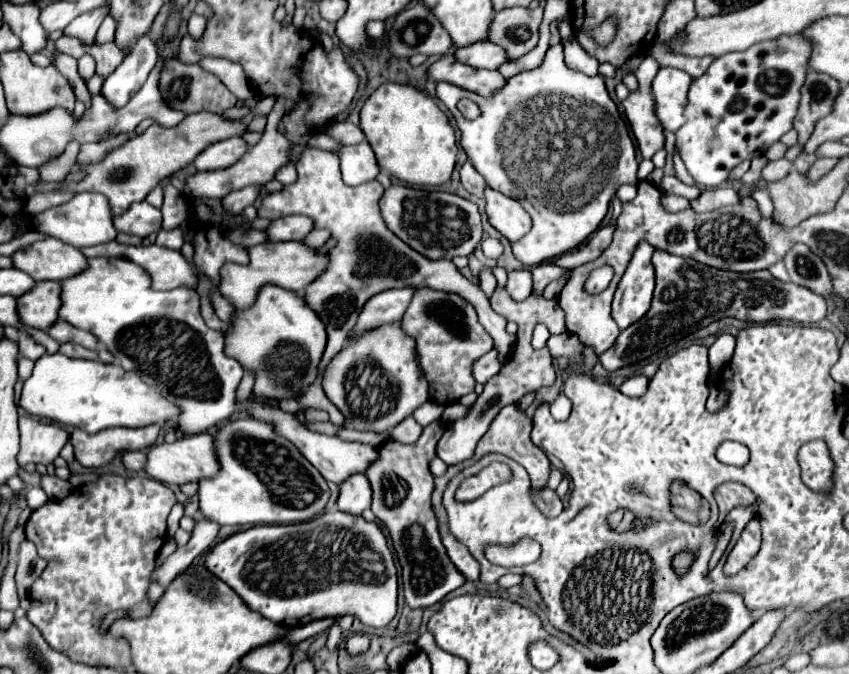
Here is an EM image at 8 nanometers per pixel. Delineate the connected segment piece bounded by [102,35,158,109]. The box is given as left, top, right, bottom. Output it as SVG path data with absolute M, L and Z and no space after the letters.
M142 35L134 45L132 53L122 61L122 65L104 81L102 97L114 107L124 107L132 95L140 91L146 83L148 73L156 65L156 47L150 35Z

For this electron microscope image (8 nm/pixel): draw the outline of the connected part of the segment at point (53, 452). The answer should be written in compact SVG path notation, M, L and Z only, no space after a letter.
M22 415L18 419L20 427L20 451L16 455L18 465L24 467L28 463L50 465L68 443L68 433L60 425L44 423L32 419L30 415Z

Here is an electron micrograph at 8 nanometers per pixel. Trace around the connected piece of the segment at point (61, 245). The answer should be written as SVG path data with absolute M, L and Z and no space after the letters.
M52 237L14 253L12 259L18 269L24 269L30 277L36 277L38 281L62 281L62 279L74 277L74 275L82 273L84 269L88 269L88 259L80 253L80 249L76 249L64 241L52 239Z

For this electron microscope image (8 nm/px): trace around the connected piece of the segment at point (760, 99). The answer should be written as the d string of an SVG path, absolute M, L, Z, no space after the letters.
M802 33L782 35L774 41L754 43L746 51L724 53L722 57L712 61L702 77L692 81L686 105L686 123L676 131L676 151L684 161L688 173L694 177L696 185L722 185L738 163L752 161L754 157L764 155L770 145L780 141L780 137L792 129L792 121L800 103L800 89L810 67L810 51L812 43Z

